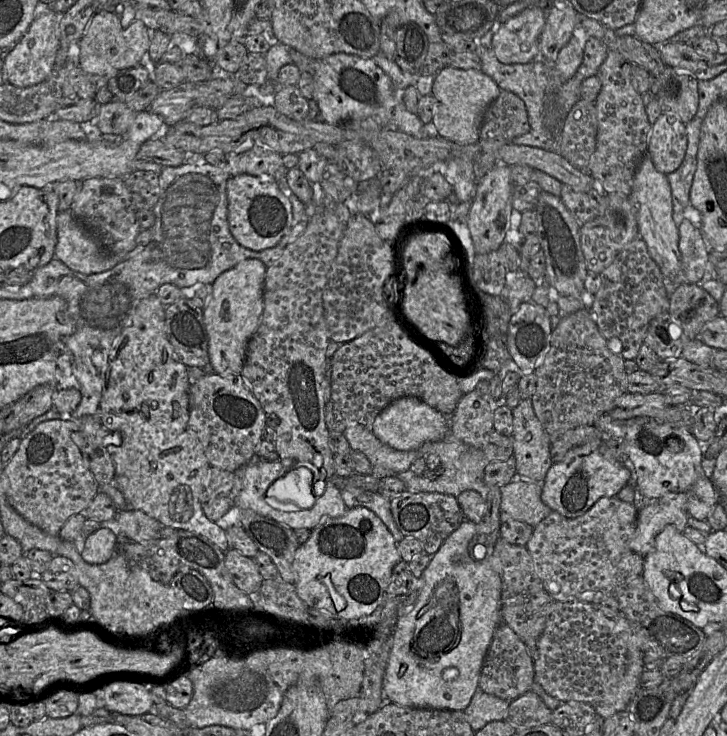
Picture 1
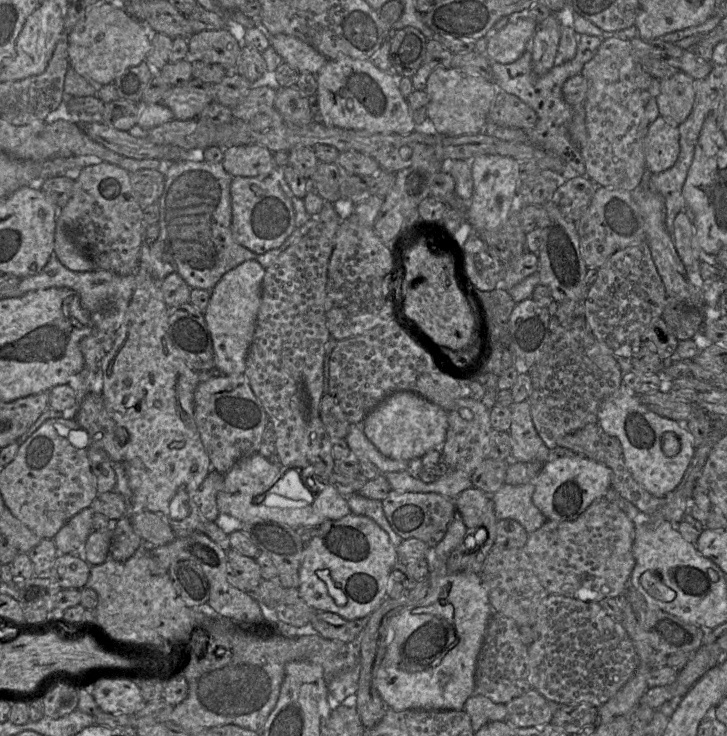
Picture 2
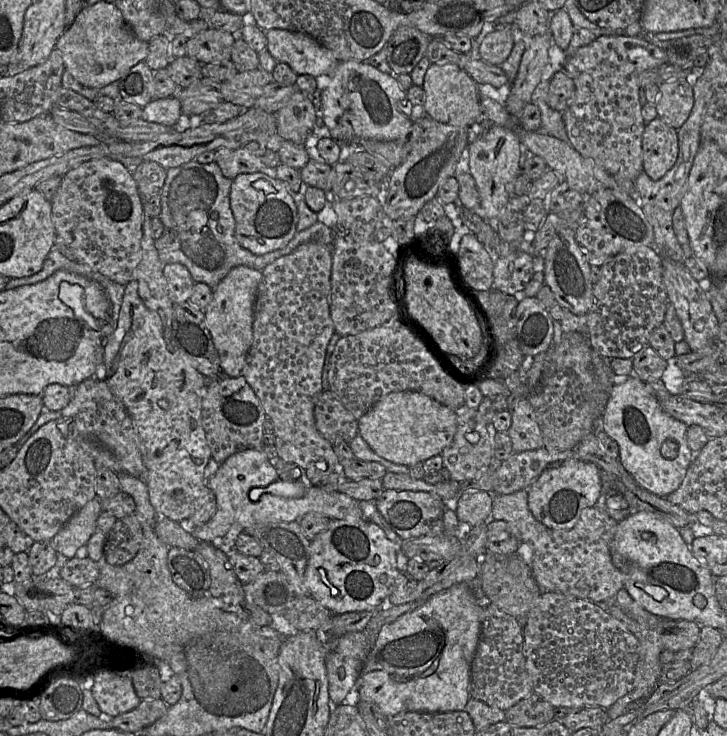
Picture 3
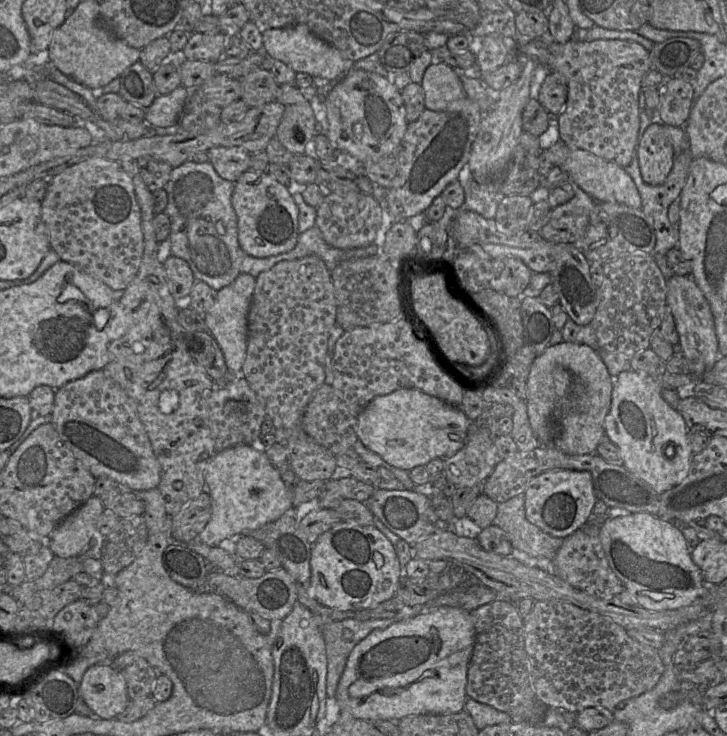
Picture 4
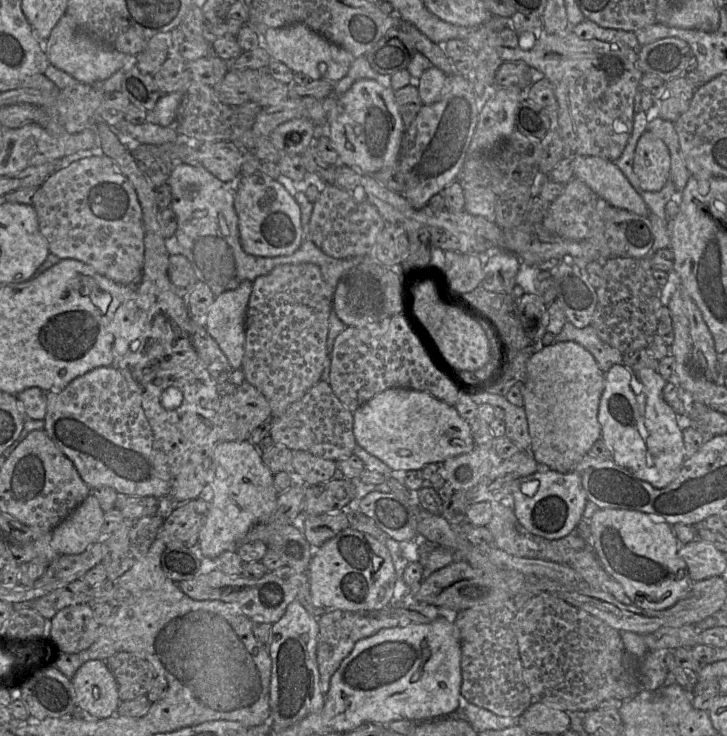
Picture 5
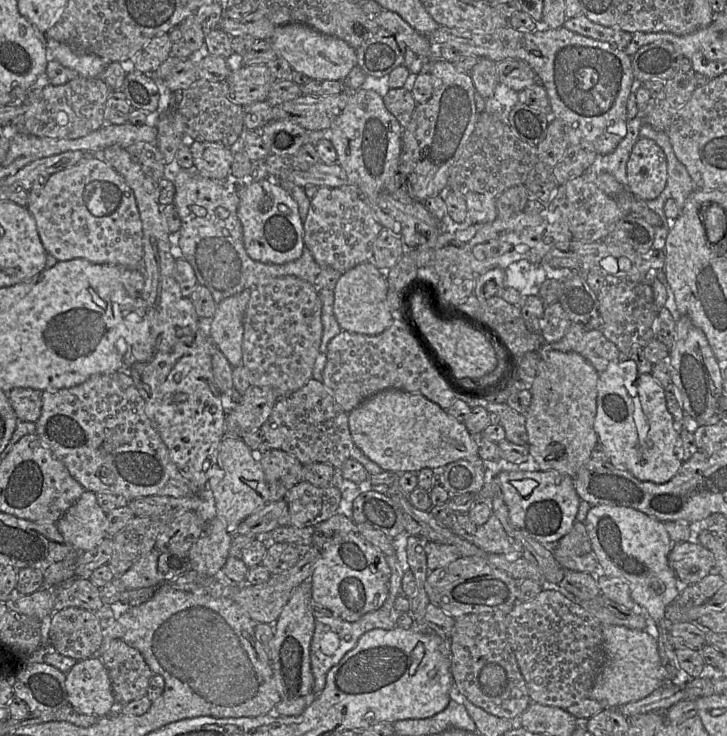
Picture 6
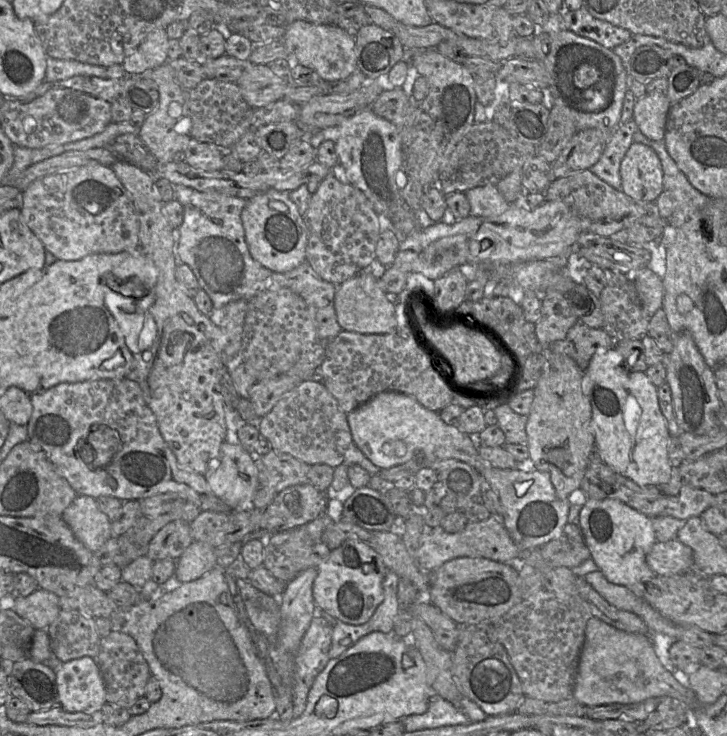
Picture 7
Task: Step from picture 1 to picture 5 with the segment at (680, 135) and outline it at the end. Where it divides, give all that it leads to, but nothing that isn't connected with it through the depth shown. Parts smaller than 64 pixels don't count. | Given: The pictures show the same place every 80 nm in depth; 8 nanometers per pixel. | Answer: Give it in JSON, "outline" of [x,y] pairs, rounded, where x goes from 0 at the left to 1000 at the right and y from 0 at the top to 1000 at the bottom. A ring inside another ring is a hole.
{"outline":[[[893,178],[879,188],[871,217],[871,231],[883,258],[908,260],[922,240],[923,216],[916,196]]]}

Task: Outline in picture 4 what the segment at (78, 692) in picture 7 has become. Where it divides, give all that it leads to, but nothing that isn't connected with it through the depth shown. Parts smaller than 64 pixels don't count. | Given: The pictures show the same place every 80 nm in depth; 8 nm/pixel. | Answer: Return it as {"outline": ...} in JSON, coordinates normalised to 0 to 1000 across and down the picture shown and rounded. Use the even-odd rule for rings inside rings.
{"outline":[[[154,902],[121,908],[109,931],[109,946],[139,977],[160,976],[179,952],[172,923]]]}

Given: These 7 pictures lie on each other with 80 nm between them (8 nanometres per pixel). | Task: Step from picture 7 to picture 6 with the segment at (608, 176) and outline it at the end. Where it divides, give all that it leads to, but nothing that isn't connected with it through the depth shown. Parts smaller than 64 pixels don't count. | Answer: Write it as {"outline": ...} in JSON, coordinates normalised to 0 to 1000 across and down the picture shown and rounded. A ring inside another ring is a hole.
{"outline":[[[875,158],[862,167],[862,181],[845,205],[823,213],[820,224],[845,239],[860,255],[864,253],[862,220],[869,201],[879,188],[880,174],[886,168],[882,158]]]}

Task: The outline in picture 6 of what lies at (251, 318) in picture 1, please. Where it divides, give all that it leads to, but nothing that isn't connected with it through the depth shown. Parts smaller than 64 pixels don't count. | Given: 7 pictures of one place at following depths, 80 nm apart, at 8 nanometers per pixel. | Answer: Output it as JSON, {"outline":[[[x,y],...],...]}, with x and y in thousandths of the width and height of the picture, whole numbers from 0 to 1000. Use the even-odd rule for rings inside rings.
{"outline":[[[347,394],[309,405],[290,433],[276,433],[283,452],[319,499],[331,496],[336,431]]]}

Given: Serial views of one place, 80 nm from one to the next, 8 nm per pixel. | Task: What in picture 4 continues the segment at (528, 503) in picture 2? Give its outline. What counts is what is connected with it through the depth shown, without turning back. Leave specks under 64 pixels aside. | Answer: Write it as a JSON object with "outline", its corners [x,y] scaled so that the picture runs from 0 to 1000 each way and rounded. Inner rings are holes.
{"outline":[[[721,670],[684,683],[678,712],[696,724],[708,749],[728,760],[759,761],[776,735],[774,731],[750,724],[726,708]]]}

